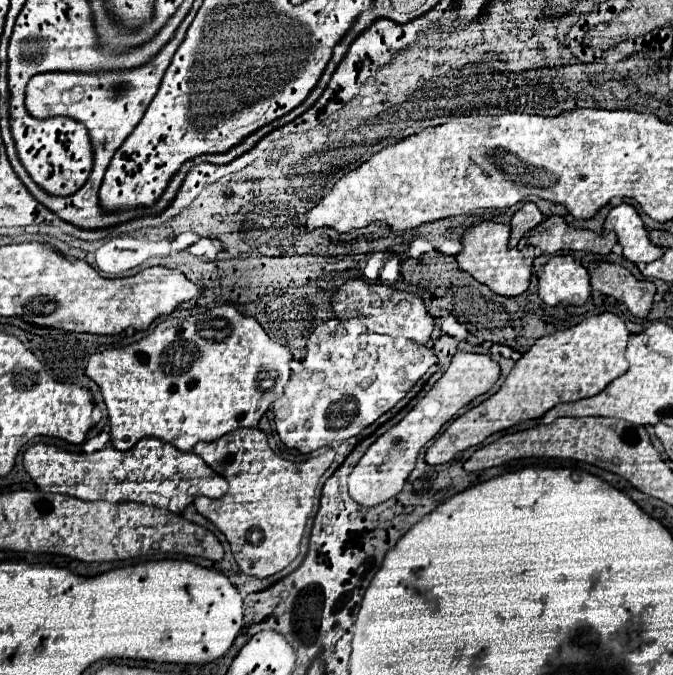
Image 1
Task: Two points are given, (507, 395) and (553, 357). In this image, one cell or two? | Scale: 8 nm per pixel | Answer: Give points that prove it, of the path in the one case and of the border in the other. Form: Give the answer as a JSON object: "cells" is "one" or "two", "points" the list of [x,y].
{"cells":"one","points":[[517,380],[543,367],[549,355]]}

